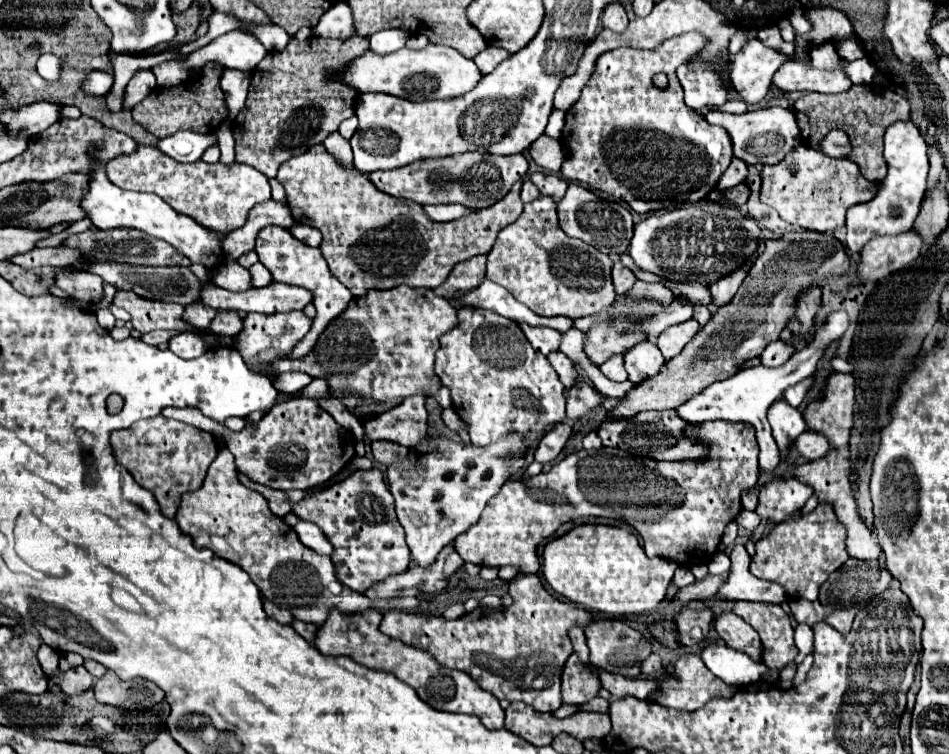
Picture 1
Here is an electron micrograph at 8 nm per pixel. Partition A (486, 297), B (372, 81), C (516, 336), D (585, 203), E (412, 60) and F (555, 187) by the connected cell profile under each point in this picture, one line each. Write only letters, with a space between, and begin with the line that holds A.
A
B E
C
D
F

